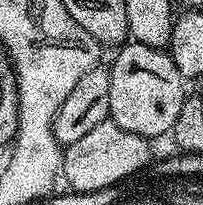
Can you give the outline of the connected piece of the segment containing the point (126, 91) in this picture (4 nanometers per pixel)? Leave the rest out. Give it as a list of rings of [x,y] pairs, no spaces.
[[[130,41],[117,50],[114,62],[109,62],[110,71],[110,115],[124,131],[132,131],[147,139],[162,137],[171,132],[180,115],[180,107],[185,103],[187,82],[176,71],[166,49],[153,49]]]

